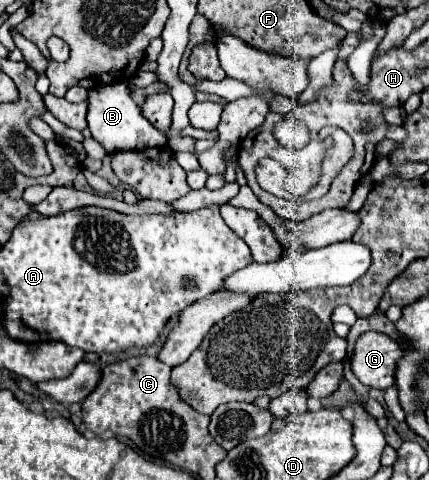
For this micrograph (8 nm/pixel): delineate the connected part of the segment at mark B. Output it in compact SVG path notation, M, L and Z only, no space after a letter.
M116 82L108 86L100 86L90 90L88 98L88 128L92 138L108 152L128 152L128 150L146 150L158 148L166 144L166 136L162 136L140 112L134 100L128 94L126 82Z

